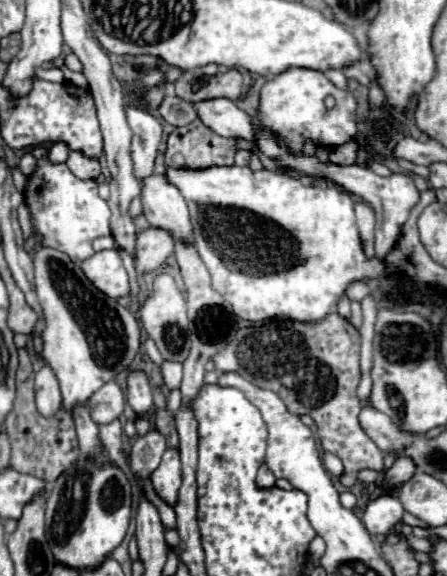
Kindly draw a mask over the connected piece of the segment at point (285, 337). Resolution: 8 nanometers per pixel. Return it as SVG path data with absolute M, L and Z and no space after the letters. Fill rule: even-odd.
M328 314L326 318L318 322L292 322L292 320L282 320L282 318L272 318L262 324L254 324L248 328L240 328L236 332L236 338L222 350L218 356L212 358L214 366L218 372L238 372L252 384L260 388L268 388L276 392L288 410L292 414L308 414L314 418L318 426L318 436L322 442L322 448L326 452L336 454L346 468L346 474L342 476L344 486L352 486L356 482L356 476L360 470L370 468L376 472L384 470L384 454L382 450L366 436L364 428L360 426L358 412L360 412L360 400L356 396L356 388L360 384L360 348L358 348L358 334L350 330L348 334L348 320L338 316L338 314ZM290 372L292 384L290 388L284 386L284 374ZM306 390L306 402L300 402L300 394Z

